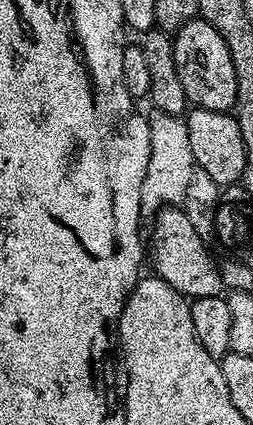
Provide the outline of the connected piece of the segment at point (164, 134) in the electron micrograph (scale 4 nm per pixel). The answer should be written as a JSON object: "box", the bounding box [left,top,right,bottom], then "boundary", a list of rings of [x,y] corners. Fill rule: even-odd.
{"box":[140,112,197,216],"boundary":[[[156,112],[153,115],[148,118],[150,160],[146,164],[146,176],[142,180],[142,200],[140,201],[141,211],[148,216],[155,215],[157,210],[165,206],[183,203],[192,171],[197,169],[194,156],[190,152],[190,132],[187,121],[176,114]]]}

